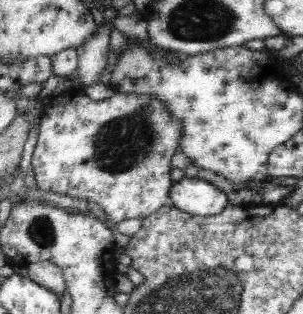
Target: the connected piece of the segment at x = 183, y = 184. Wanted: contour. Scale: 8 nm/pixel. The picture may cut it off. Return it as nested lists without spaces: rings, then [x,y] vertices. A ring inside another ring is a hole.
[[[183,177],[171,185],[172,206],[192,216],[216,216],[230,206],[228,195],[210,181]]]

